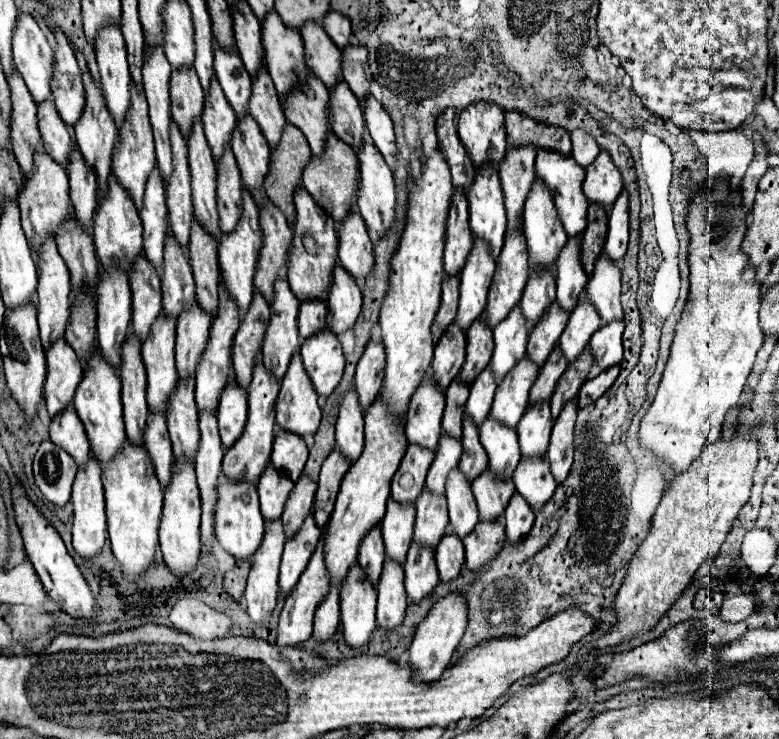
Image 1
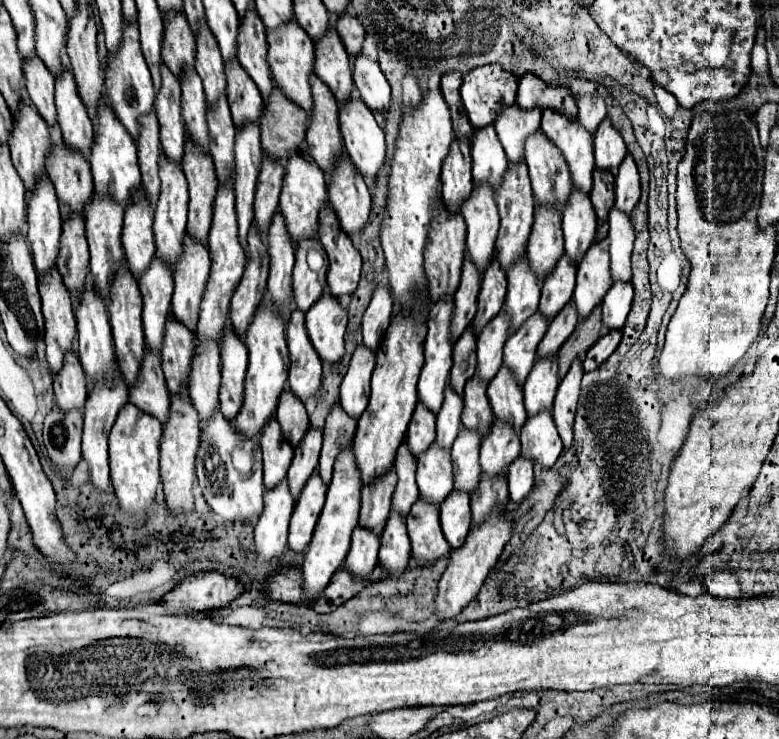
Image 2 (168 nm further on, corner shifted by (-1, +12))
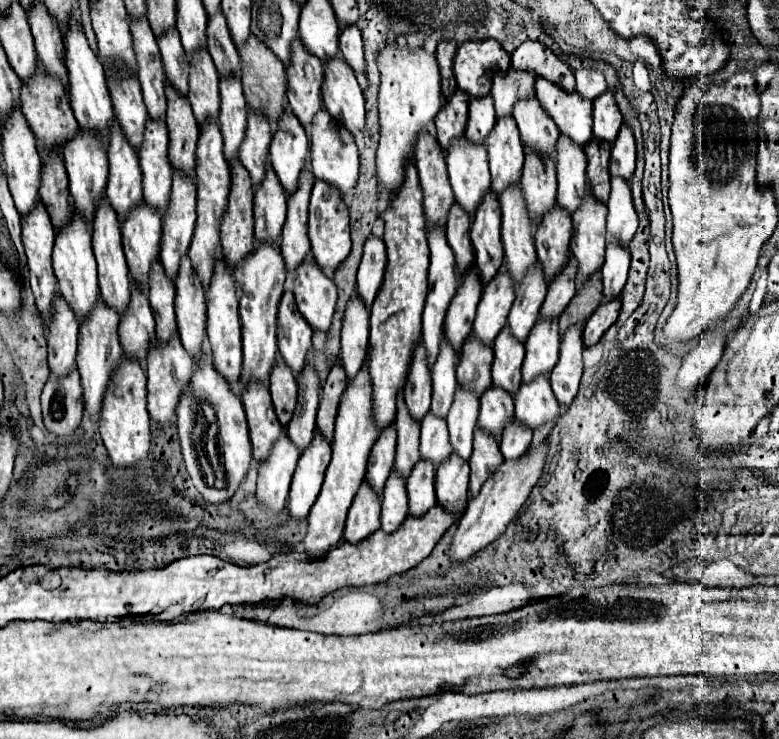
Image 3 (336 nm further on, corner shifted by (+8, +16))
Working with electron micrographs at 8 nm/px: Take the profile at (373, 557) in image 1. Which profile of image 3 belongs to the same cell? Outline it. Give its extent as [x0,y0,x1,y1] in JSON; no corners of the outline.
[364,424,396,494]

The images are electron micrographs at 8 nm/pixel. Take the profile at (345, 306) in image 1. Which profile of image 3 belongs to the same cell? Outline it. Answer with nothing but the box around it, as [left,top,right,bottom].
[308,180,350,270]

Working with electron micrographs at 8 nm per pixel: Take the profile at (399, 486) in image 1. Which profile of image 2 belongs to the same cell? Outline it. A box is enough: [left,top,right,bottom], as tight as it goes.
[407,404,435,456]

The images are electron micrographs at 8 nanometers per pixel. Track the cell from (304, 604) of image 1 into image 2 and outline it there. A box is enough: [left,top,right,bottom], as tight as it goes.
[303,442,361,596]

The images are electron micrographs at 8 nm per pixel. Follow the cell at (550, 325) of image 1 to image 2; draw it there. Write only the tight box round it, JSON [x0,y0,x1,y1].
[539,256,577,318]

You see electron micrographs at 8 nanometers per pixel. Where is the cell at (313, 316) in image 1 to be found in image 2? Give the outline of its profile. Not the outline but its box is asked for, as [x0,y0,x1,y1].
[293,238,325,312]

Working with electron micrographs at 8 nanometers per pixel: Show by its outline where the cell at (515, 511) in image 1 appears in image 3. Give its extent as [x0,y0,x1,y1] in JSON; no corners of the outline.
[500,420,532,460]

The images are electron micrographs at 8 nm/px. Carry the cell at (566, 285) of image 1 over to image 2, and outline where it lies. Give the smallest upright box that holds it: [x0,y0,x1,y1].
[563,188,597,262]

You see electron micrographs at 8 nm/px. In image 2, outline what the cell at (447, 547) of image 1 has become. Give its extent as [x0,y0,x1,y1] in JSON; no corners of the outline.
[441,490,471,548]

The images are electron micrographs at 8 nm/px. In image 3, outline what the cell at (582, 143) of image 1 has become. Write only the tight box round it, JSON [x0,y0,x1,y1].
[576,70,606,102]

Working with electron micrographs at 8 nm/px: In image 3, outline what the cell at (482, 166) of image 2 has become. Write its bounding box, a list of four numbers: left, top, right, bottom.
[466,96,496,144]

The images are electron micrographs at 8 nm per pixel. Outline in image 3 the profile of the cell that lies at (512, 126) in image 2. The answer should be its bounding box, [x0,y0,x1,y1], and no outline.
[490,68,534,118]

